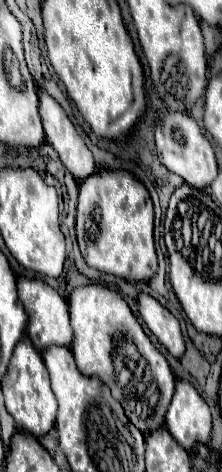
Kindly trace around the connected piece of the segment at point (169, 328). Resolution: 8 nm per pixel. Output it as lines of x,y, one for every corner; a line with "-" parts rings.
144,292
138,294
138,310
158,342
166,346
172,356
180,358
184,354
184,336
178,320
156,298

